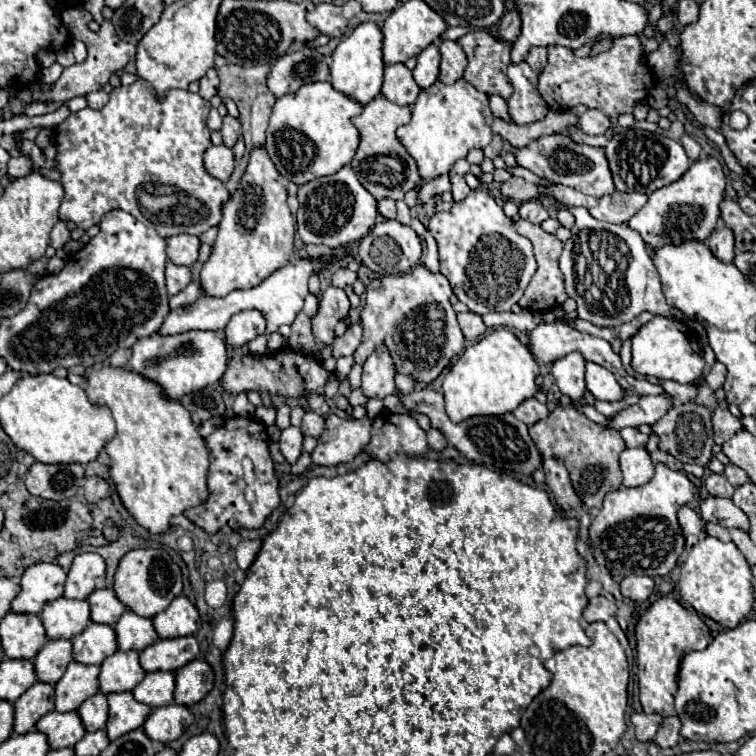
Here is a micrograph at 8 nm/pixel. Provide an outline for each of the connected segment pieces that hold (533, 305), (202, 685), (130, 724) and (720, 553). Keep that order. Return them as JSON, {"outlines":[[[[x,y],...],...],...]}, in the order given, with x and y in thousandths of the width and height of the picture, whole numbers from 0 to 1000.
{"outlines":[[[[683,291],[680,294],[683,299],[683,307],[688,312],[696,312],[704,325],[706,325],[706,336],[709,336],[709,344],[712,344],[712,357],[704,368],[704,373],[698,376],[690,397],[685,397],[685,402],[690,407],[698,407],[698,410],[709,410],[709,413],[722,413],[722,410],[730,410],[730,407],[738,407],[743,405],[743,399],[751,394],[749,392],[749,384],[746,384],[746,365],[738,354],[738,341],[741,341],[741,333],[746,328],[746,323],[733,312],[733,310],[725,310],[717,304],[717,299],[712,296],[704,296],[698,291]]],[[[254,873],[251,878],[241,881],[230,889],[233,894],[233,913],[230,913],[230,929],[246,931],[249,937],[259,929],[265,929],[280,910],[283,889],[275,876],[270,873]]],[[[151,915],[143,918],[143,958],[140,971],[143,979],[153,979],[177,963],[185,963],[198,944],[198,934],[177,926],[175,915]]],[[[934,709],[923,720],[915,722],[910,730],[902,751],[899,751],[899,770],[897,770],[902,791],[923,810],[944,823],[955,825],[958,831],[974,831],[979,820],[989,815],[997,799],[997,780],[995,780],[995,757],[974,725],[971,717],[952,717],[950,712]]]]}

